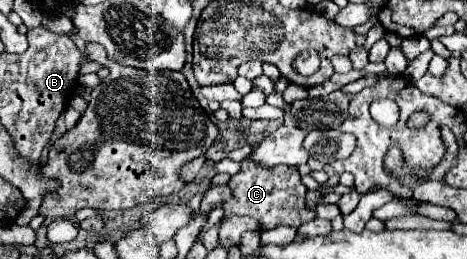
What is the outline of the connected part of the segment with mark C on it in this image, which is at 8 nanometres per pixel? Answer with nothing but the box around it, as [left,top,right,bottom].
[224,160,316,230]

